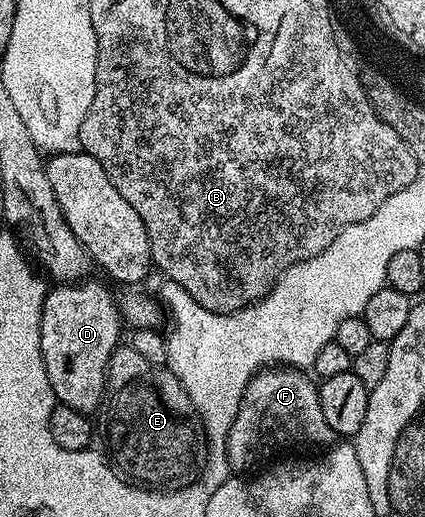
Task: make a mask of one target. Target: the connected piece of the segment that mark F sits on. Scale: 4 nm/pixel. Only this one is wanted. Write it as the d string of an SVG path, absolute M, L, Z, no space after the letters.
M284 366L262 369L249 381L244 397L241 399L239 413L233 419L228 438L225 440L225 453L232 471L249 469L257 460L276 449L285 447L289 440L305 439L310 440L313 444L325 444L324 446L334 443L335 437L331 426L327 426L327 418L323 418L318 385L312 384L312 382L314 383L304 371Z

